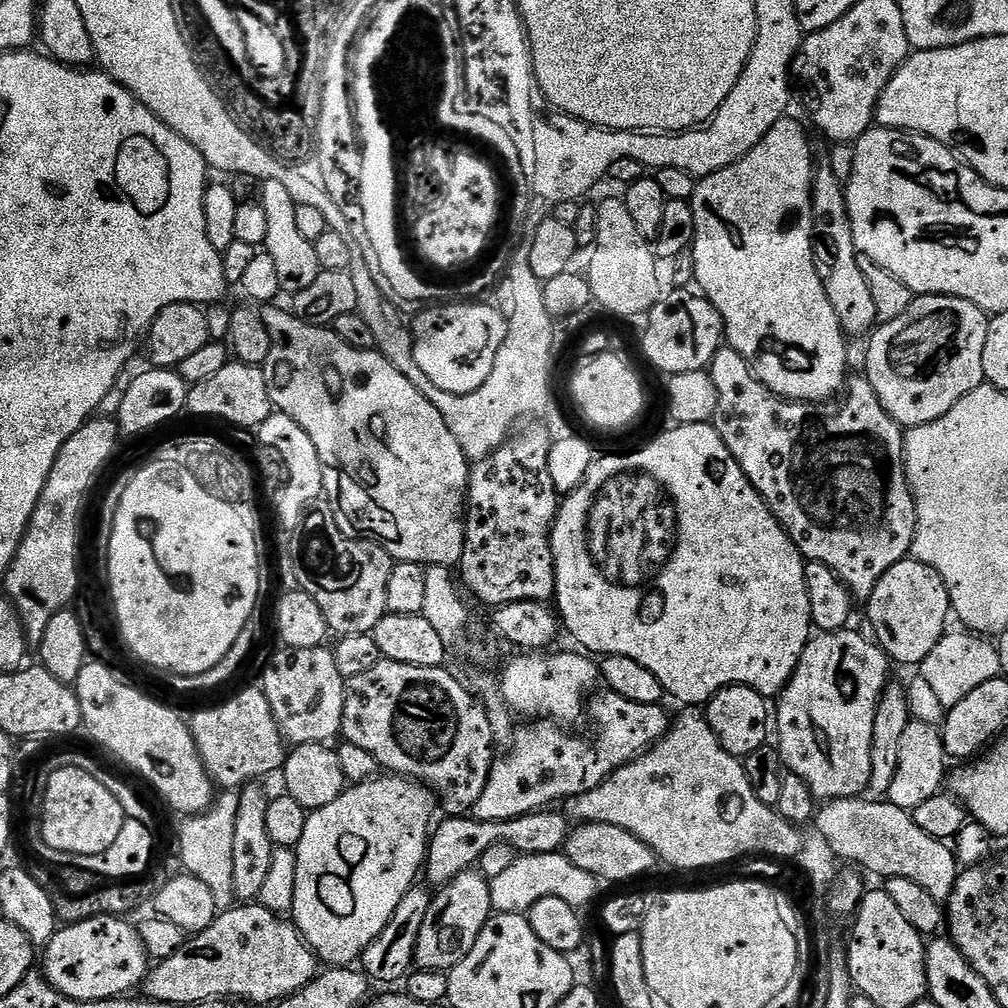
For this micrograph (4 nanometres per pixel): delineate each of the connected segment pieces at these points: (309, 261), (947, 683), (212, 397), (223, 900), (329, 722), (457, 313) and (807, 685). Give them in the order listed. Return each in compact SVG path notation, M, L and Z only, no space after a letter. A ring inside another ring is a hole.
M266 180L259 185L259 188L258 203L262 206L262 210L266 210L266 219L270 225L266 230L263 251L268 252L270 258L274 258L274 267L278 270L278 282L285 293L295 294L306 290L306 286L312 285L314 278L318 278L322 269L318 262L318 254L314 254L313 240L304 237L296 225L294 210L297 204L294 198L290 198L290 190L286 190L282 182Z
M952 630L945 634L918 668L919 675L926 678L946 710L957 706L962 698L973 693L982 683L1001 675L999 647L991 639L977 636L967 630L959 631Z
M229 362L220 373L206 378L206 382L189 387L187 411L196 416L213 416L216 420L225 420L240 428L259 429L260 424L266 422L274 411L269 377L263 367Z
M221 791L213 799L212 807L197 816L187 817L178 833L185 873L198 878L198 882L203 882L210 889L218 910L227 910L237 903L234 894L234 822L238 818L239 801L235 791Z
M321 646L310 650L281 647L272 656L264 672L262 690L270 702L270 710L289 745L322 744L341 735L344 685L342 674L334 662L332 648Z
M464 302L430 307L413 317L410 324L415 362L434 386L454 394L474 393L481 388L508 333L508 320L495 305L460 303Z
M852 631L813 635L790 682L781 690L774 704L774 736L780 739L778 751L785 769L791 775L802 778L802 782L810 786L813 796L820 802L841 800L868 792L874 714L880 705L880 695L890 683L890 661L883 648L867 635L859 636Z

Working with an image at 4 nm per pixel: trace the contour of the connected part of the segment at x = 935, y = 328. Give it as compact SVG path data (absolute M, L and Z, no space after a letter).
M920 294L913 299L906 314L898 314L898 318L880 324L867 341L868 357L864 360L863 371L870 386L874 386L874 394L878 394L878 402L882 402L882 410L886 410L901 428L917 428L942 418L963 396L985 383L982 349L986 346L989 319L989 313L974 306L974 302L966 302L957 296Z

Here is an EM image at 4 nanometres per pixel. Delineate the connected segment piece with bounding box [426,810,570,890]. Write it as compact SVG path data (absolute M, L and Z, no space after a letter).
M556 810L531 812L525 816L519 816L517 820L499 820L498 822L477 820L467 815L444 818L444 821L441 824L439 821L430 832L426 857L426 876L428 872L429 880L427 883L436 890L443 888L451 880L458 878L458 874L479 865L480 856L489 846L494 846L494 842L506 842L514 846L517 854L525 856L561 851L568 840L570 820L563 811L552 811Z

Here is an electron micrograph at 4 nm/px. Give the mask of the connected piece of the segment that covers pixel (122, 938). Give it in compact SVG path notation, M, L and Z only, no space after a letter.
M118 916L90 918L86 922L61 927L42 952L42 974L54 990L68 996L71 1000L114 1000L123 997L131 988L139 989L148 975L150 957L140 940L140 933L128 925L127 919Z

